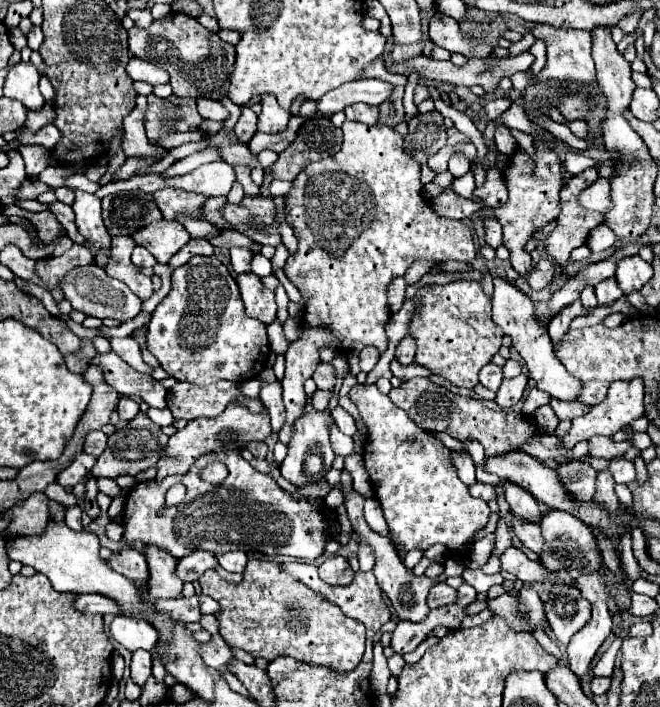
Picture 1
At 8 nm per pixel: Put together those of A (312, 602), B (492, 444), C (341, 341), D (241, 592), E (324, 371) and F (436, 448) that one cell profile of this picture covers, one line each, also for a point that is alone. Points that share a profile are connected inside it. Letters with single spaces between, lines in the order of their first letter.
A D
B
C
E
F

